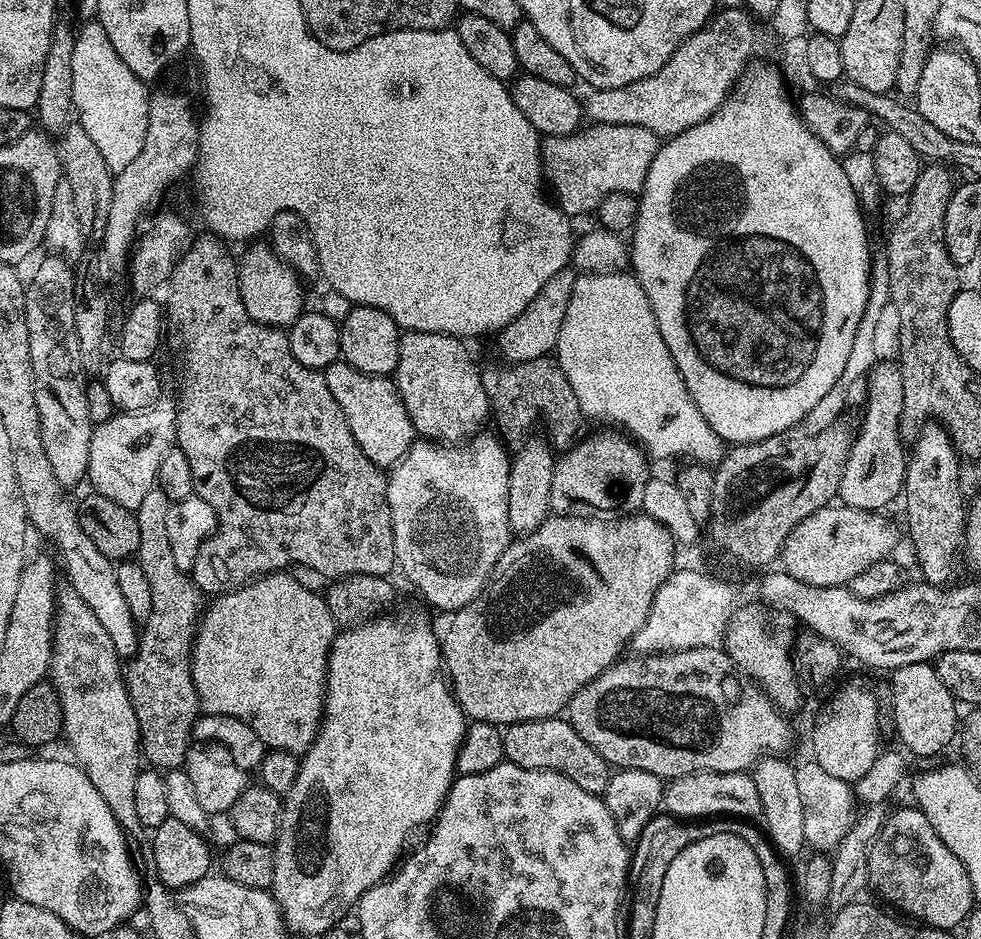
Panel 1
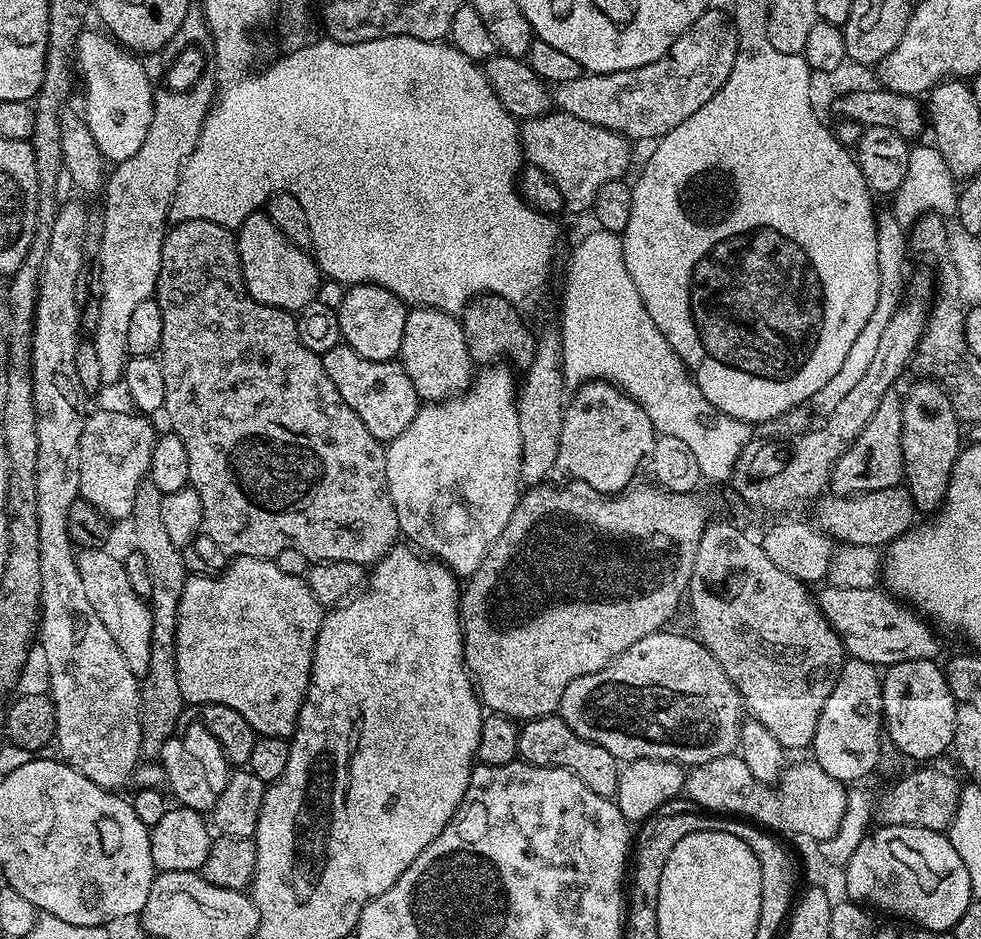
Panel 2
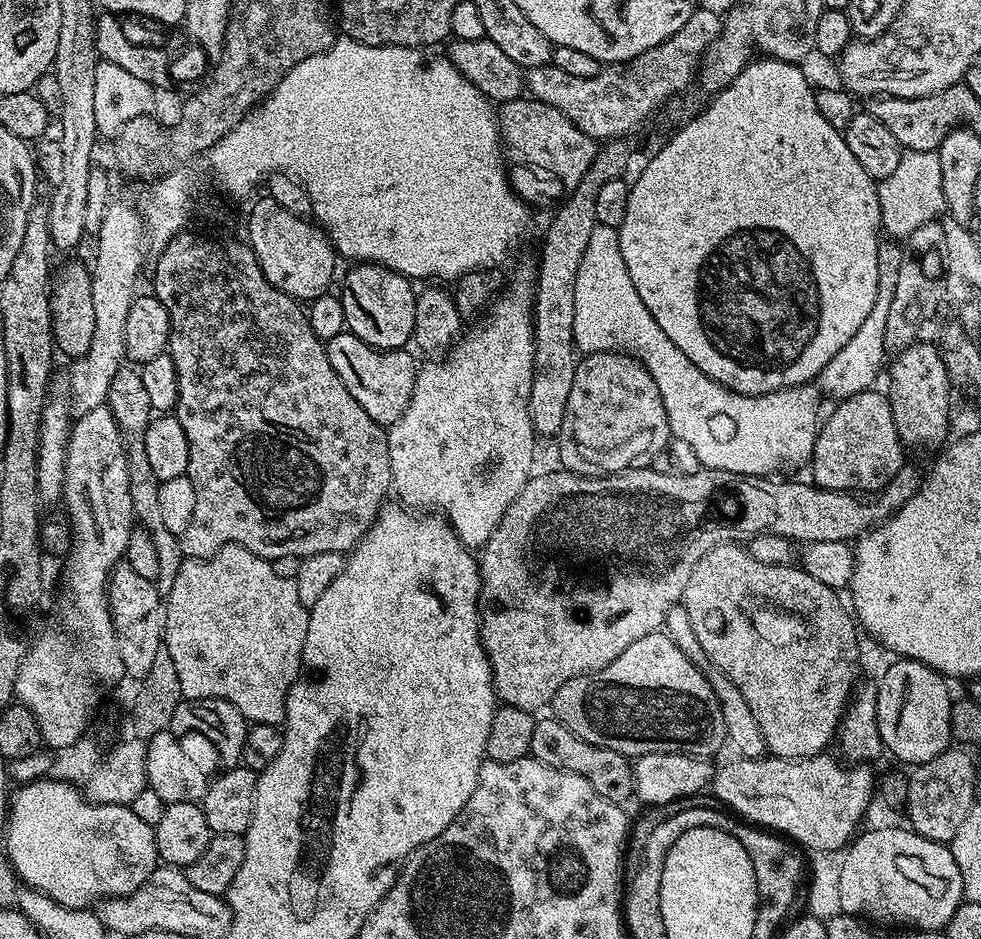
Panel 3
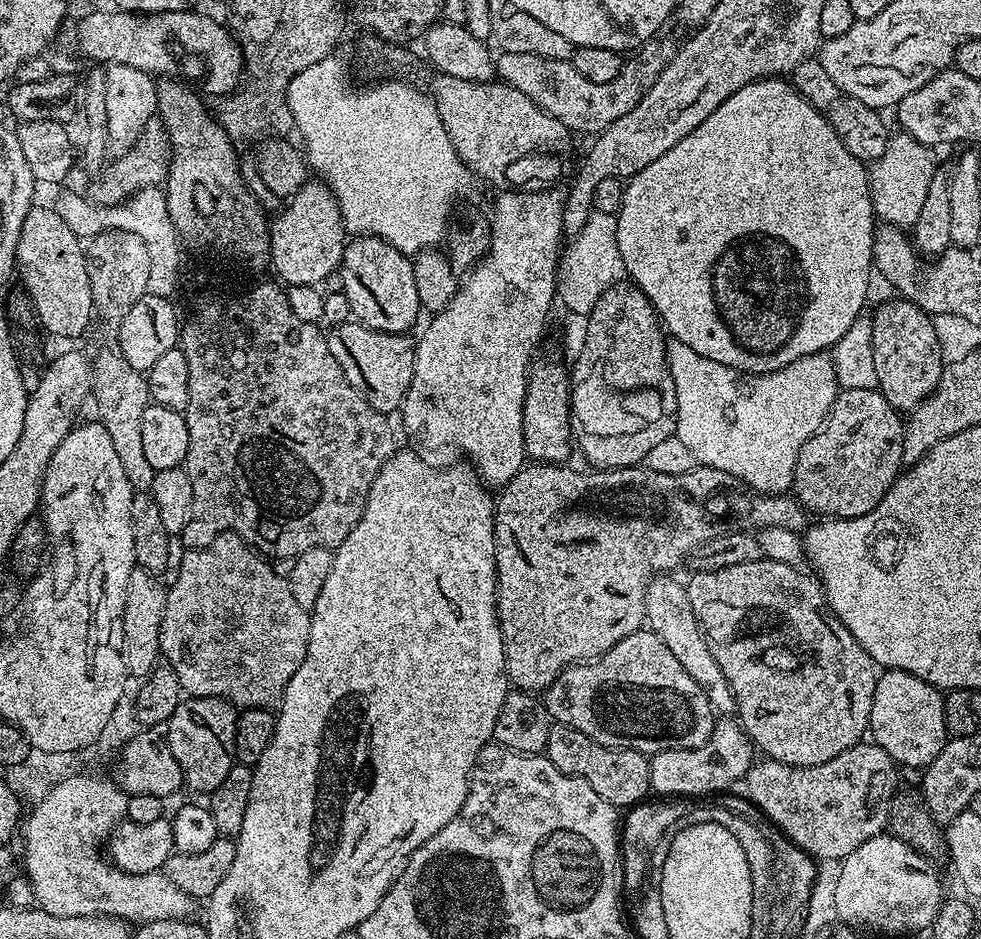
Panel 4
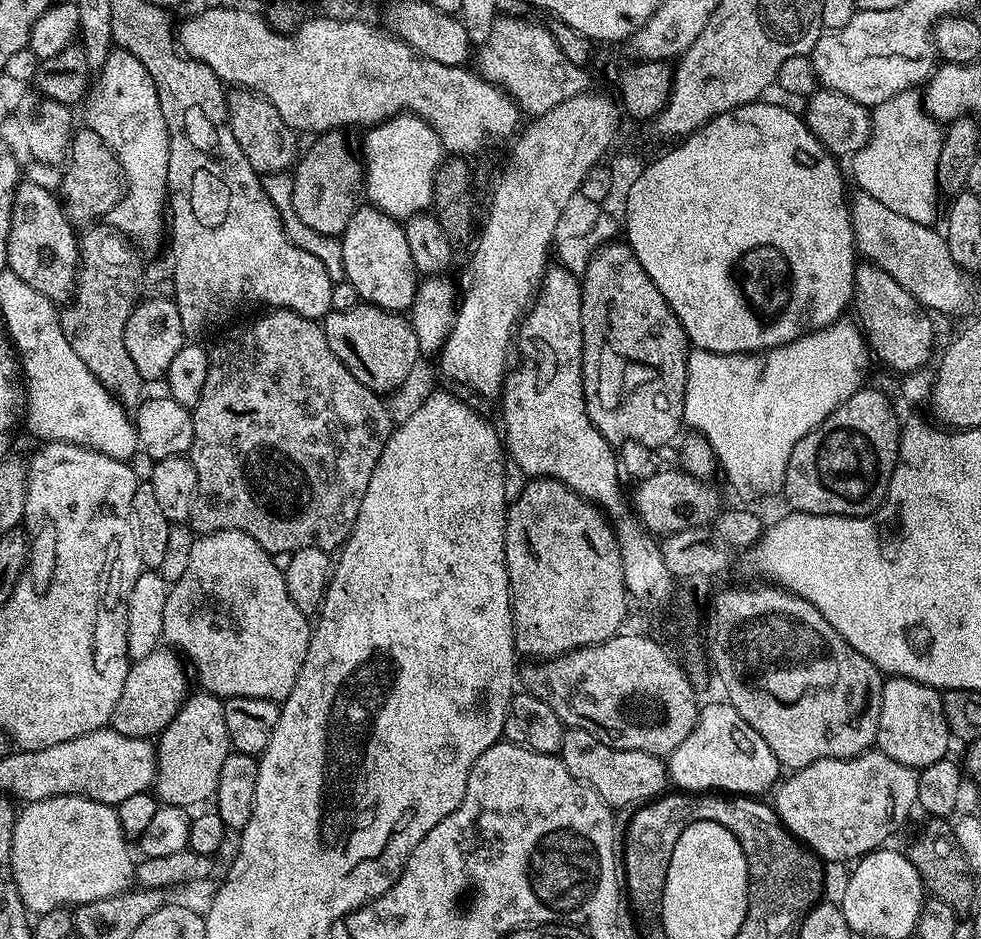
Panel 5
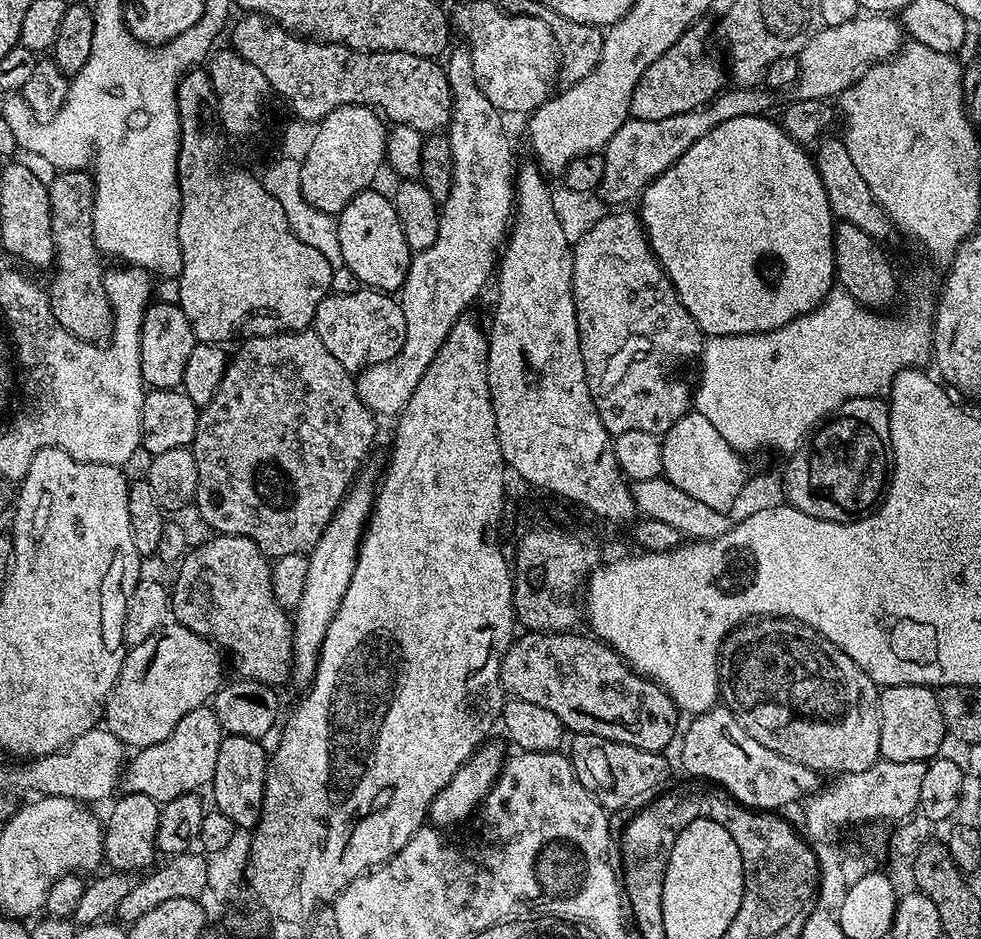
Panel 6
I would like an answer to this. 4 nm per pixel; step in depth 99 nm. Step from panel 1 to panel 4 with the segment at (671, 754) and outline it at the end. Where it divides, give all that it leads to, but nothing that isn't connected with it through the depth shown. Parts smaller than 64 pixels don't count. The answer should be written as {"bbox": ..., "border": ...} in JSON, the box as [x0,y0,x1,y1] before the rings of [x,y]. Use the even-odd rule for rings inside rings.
{"bbox":[543,630,718,754],"border":[[[641,630],[622,638],[599,660],[574,664],[567,668],[543,693],[544,705],[557,724],[565,724],[607,748],[633,748],[655,754],[671,748],[701,748],[710,738],[718,716],[710,706],[710,698],[702,694],[702,686],[682,670],[678,658],[670,654],[666,642],[650,630]]]}

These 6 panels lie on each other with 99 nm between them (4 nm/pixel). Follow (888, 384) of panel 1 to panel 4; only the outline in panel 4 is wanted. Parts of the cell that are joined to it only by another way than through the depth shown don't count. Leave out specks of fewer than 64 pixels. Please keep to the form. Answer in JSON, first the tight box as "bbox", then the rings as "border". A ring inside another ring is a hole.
{"bbox":[791,389,905,520],"border":[[[848,389],[837,391],[836,401],[832,404],[832,410],[827,418],[824,419],[824,425],[819,428],[806,442],[806,446],[802,446],[802,450],[798,454],[798,462],[794,466],[794,478],[792,479],[791,491],[797,500],[804,505],[809,513],[817,512],[820,518],[835,518],[837,520],[849,520],[850,518],[858,518],[870,514],[870,510],[874,510],[878,506],[878,502],[882,502],[882,498],[890,490],[890,486],[896,477],[902,471],[904,464],[904,426],[905,421],[902,419],[901,413],[897,412],[894,406],[890,406],[890,402],[886,402],[886,398],[877,389]]]}

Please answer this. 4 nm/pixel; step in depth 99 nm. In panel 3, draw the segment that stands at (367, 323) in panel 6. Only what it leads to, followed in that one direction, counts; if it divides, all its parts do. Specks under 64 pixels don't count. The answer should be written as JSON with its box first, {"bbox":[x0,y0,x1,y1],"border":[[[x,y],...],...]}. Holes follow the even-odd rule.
{"bbox":[326,330,418,426],"border":[[[347,330],[326,341],[326,347],[330,366],[334,366],[338,378],[342,378],[342,386],[350,390],[354,402],[358,402],[374,422],[390,426],[402,418],[406,406],[410,406],[418,371],[418,363],[408,350],[375,348]]]}

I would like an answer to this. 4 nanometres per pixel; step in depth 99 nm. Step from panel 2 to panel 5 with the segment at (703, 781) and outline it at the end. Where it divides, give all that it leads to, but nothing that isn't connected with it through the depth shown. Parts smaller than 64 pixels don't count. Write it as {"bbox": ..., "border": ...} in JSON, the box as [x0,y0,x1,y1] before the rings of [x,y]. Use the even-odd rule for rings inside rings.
{"bbox":[774,750,917,862],"border":[[[869,750],[861,756],[851,756],[848,760],[826,758],[785,775],[775,785],[774,807],[780,815],[780,821],[821,860],[855,862],[867,852],[887,845],[891,841],[888,839],[903,826],[912,808],[914,810],[917,807],[917,773],[917,769],[902,766],[902,762],[894,762],[894,758],[879,750]]]}

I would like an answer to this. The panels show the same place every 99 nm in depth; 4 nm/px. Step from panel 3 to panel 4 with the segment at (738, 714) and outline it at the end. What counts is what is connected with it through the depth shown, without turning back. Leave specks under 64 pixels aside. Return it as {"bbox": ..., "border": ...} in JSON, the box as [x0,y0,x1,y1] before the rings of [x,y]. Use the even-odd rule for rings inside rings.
{"bbox":[644,574,736,718],"border":[[[657,574],[652,577],[646,590],[646,602],[644,603],[644,619],[647,627],[678,658],[682,670],[702,686],[702,694],[710,698],[710,706],[713,712],[721,717],[728,718],[736,712],[736,699],[734,690],[730,690],[730,682],[726,682],[726,674],[722,674],[722,666],[714,662],[714,654],[710,654],[710,646],[700,629],[698,618],[694,618],[694,606],[690,606],[687,587],[675,580],[672,574]]]}

